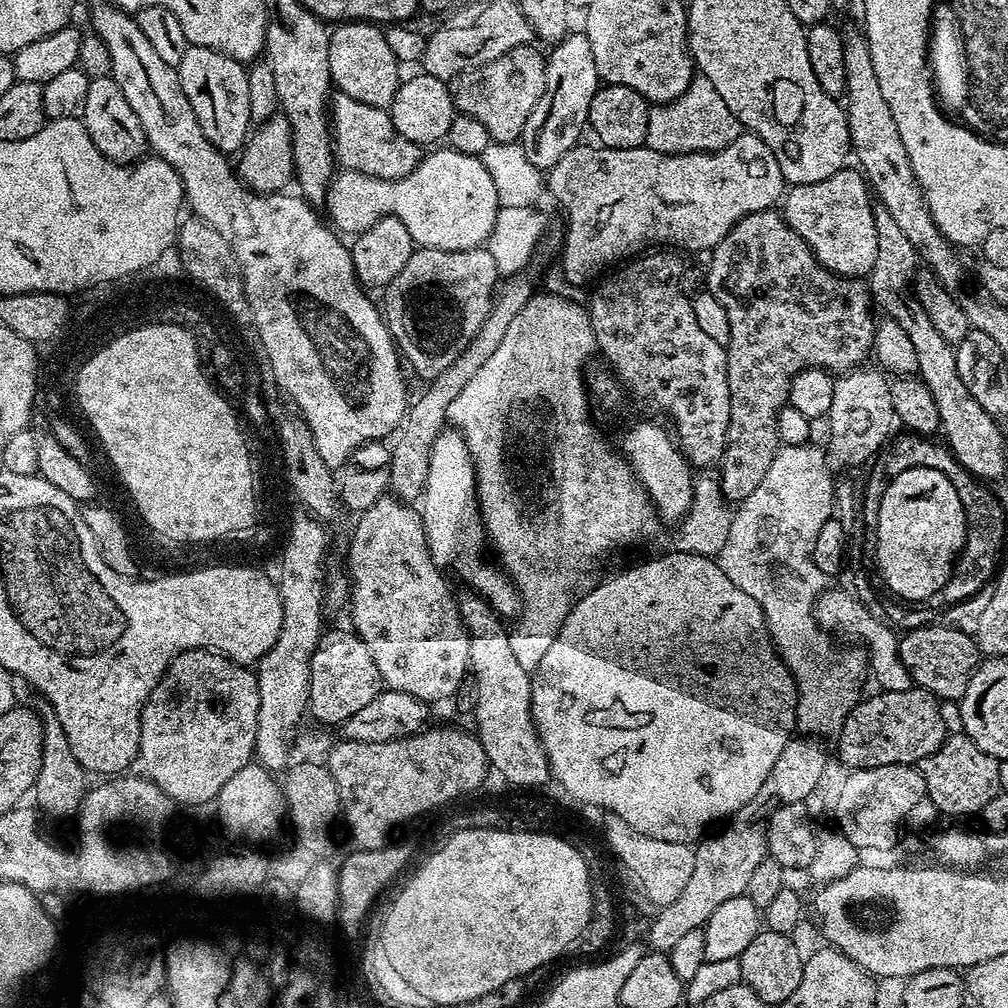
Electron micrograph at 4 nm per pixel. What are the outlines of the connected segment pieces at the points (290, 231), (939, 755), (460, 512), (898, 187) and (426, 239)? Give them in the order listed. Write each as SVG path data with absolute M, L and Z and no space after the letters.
M112 2L96 4L92 8L91 31L98 38L104 40L106 50L110 52L111 78L114 82L118 82L118 90L122 90L122 94L126 97L126 102L130 102L130 110L134 110L134 114L138 114L138 122L142 122L142 130L148 140L148 148L151 151L156 151L153 153L159 159L165 160L178 174L178 178L184 187L184 199L187 207L195 215L206 218L207 223L219 228L220 232L224 233L226 242L230 242L232 252L236 255L236 262L240 266L240 277L244 280L246 298L250 302L251 309L256 314L256 321L259 321L260 333L262 333L262 346L264 347L267 367L270 369L270 376L272 372L277 386L292 399L293 406L300 411L299 419L310 430L314 446L318 446L318 454L322 454L322 462L329 464L333 470L339 469L341 464L348 461L352 451L356 448L362 448L369 442L383 441L385 439L383 436L390 435L389 437L391 437L401 427L404 413L407 412L410 403L408 388L404 385L404 372L400 369L402 357L397 349L395 340L388 333L388 325L384 323L384 317L377 301L375 304L368 297L371 295L365 291L360 281L356 279L356 271L352 269L352 254L349 245L347 243L343 244L339 240L341 237L325 223L322 216L322 221L320 221L320 216L316 213L319 211L309 204L303 196L299 194L293 194L293 196L288 196L289 194L261 194L252 191L240 179L237 169L233 165L232 168L228 165L229 157L215 148L206 138L206 134L202 134L202 126L198 126L198 118L194 118L194 110L190 110L190 102L186 98L179 80L176 79L173 69L166 62L162 62L162 58L158 58L157 52L154 51L154 46L150 46L150 41L147 40L146 34L142 34L135 15L125 12L123 8L116 7L115 3Z
M963 734L949 735L934 754L922 758L919 770L926 782L926 800L948 816L972 816L983 813L986 802L1001 792L999 786L1000 761L978 750L970 737Z
M455 430L440 432L430 450L430 474L426 478L423 504L426 542L433 562L453 577L456 575L466 584L464 586L484 599L497 616L515 617L521 609L520 593L508 573L484 557L486 533L484 519L480 517L480 499L476 497L476 468L472 465L464 437Z
M845 27L842 35L842 62L846 62L843 99L846 101L848 113L851 155L857 160L855 163L866 177L875 199L886 206L886 210L890 210L895 224L906 234L906 238L910 238L910 246L916 248L916 255L922 261L923 267L936 275L945 290L953 294L959 293L964 268L956 257L957 249L952 241L947 240L938 230L930 210L924 205L924 192L920 189L920 183L912 169L910 154L906 154L906 146L902 146L898 122L894 122L894 114L890 114L890 106L882 95L882 86L878 86L878 74L874 74L874 58L870 58L868 38L859 27Z
M447 146L429 152L432 153L429 156L427 153L414 171L397 180L383 180L361 172L337 171L328 186L327 219L341 233L359 234L370 230L374 222L385 216L393 216L410 230L413 245L422 248L470 250L487 245L501 204L486 166L479 156L462 154Z

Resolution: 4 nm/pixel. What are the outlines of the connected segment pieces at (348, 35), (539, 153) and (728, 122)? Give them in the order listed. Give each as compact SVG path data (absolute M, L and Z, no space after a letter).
M340 22L331 29L330 32L330 74L332 75L332 83L335 91L341 96L349 96L354 98L357 102L366 102L366 106L374 106L375 108L391 109L394 102L394 94L400 88L402 83L402 75L400 76L400 70L402 70L402 64L396 60L393 51L390 50L389 43L386 42L383 31L375 23L372 22Z
M582 30L569 31L567 36L551 45L552 53L547 53L544 69L546 82L542 98L530 110L526 126L522 130L518 143L526 152L526 159L536 168L552 168L571 148L581 143L580 135L588 128L590 102L602 86L598 70L594 66L594 54L590 51L590 42Z
M699 74L693 75L690 86L678 98L674 98L669 104L657 104L648 109L646 144L656 152L665 154L717 152L730 142L734 142L740 135L742 135L742 125L738 122L738 118L734 118L734 114L730 114L730 106L726 106L726 102L722 102L718 90L714 90L714 86L710 86L707 78Z

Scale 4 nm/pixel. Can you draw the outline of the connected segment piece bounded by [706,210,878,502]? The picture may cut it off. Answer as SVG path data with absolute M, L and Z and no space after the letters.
M769 210L767 212L755 212L749 216L744 216L737 224L733 226L731 230L726 234L726 238L722 238L722 242L718 242L716 247L711 249L710 257L712 261L706 264L706 288L714 294L714 298L718 298L718 302L722 302L722 310L726 310L726 318L730 318L730 342L727 344L728 349L728 385L730 386L730 422L728 423L728 429L726 430L726 440L724 442L724 455L720 457L718 461L718 479L720 481L720 493L723 494L724 499L729 502L739 502L750 498L750 494L754 494L754 490L758 490L759 484L762 483L762 478L766 478L766 470L770 470L770 462L774 462L776 457L776 449L781 447L780 435L776 429L776 419L780 413L781 408L788 404L788 391L792 385L792 379L804 368L823 368L825 372L829 374L843 374L845 372L851 372L853 368L859 368L865 363L864 359L869 359L872 356L872 343L874 342L874 334L876 333L876 325L878 323L877 317L872 317L874 313L874 301L871 292L868 290L868 285L863 279L853 278L850 276L840 276L837 272L831 272L829 268L824 268L818 262L816 255L810 250L810 246L806 241L799 236L795 230L790 227L786 221L784 221L783 215L779 211Z

